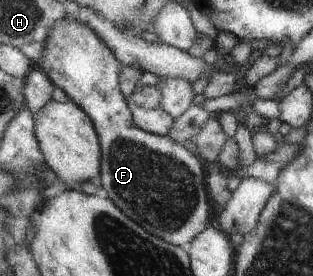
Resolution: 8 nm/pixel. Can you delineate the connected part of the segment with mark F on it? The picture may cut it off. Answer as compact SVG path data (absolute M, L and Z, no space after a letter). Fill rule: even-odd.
M69 16L69 19L61 19L54 24L39 64L45 68L55 86L59 86L69 100L77 103L94 121L102 145L102 172L97 181L102 192L151 234L174 245L193 242L209 226L211 214L205 167L189 147L176 143L171 137L147 132L135 124L134 112L127 106L120 87L120 72L124 64L116 58L111 48L91 27Z

